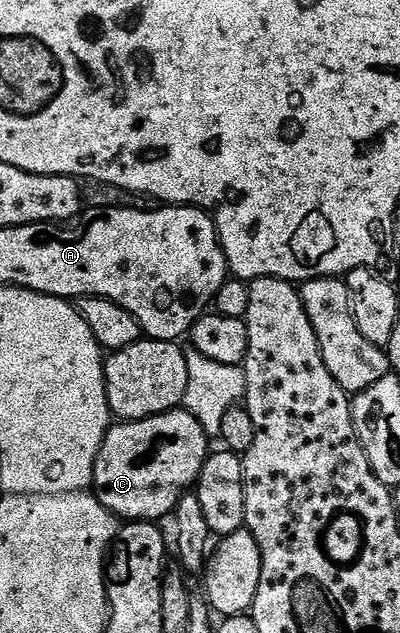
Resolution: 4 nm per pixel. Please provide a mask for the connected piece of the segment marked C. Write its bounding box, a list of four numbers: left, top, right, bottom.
[94,408,211,523]

